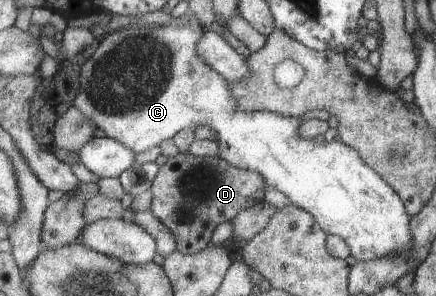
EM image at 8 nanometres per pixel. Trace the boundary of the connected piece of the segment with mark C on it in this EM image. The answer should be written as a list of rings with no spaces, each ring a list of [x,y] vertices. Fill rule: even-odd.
[[[193,17],[193,21],[183,26],[174,25],[173,21],[167,25],[129,25],[104,35],[94,54],[82,65],[81,91],[75,99],[75,106],[92,118],[109,138],[123,142],[135,153],[157,147],[161,141],[172,139],[179,131],[189,129],[192,125],[207,125],[217,133],[218,157],[239,169],[261,173],[271,188],[287,195],[294,206],[311,213],[328,234],[345,239],[357,261],[376,260],[413,251],[412,216],[394,186],[367,165],[358,150],[342,140],[317,144],[309,137],[301,137],[299,127],[306,122],[301,117],[267,110],[242,109],[231,89],[231,82],[203,61],[198,53],[199,41],[205,32],[202,23]]]

